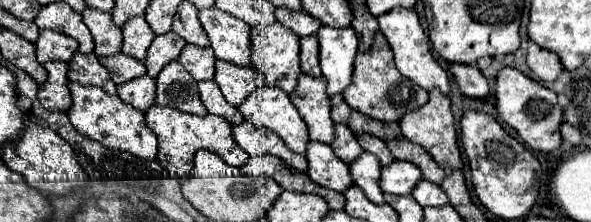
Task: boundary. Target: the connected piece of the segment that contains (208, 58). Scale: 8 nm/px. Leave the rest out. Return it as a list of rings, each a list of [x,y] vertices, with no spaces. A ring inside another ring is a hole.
[[[188,44],[182,54],[178,56],[178,62],[186,66],[186,70],[192,74],[194,80],[212,80],[214,78],[214,50],[212,48],[198,48],[194,44]]]

